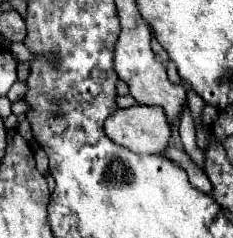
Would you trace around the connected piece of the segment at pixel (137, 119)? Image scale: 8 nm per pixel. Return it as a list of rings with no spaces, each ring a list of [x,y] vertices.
[[[118,107],[104,123],[104,133],[134,153],[162,153],[170,139],[170,123],[160,107]]]

